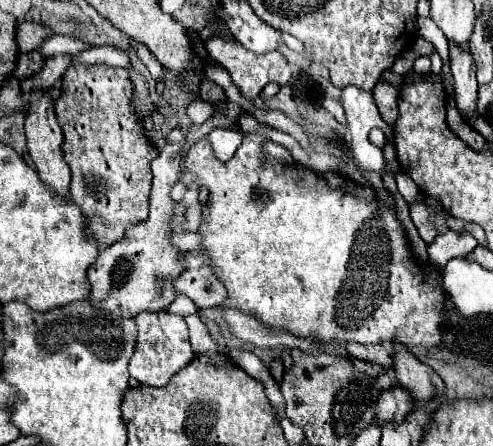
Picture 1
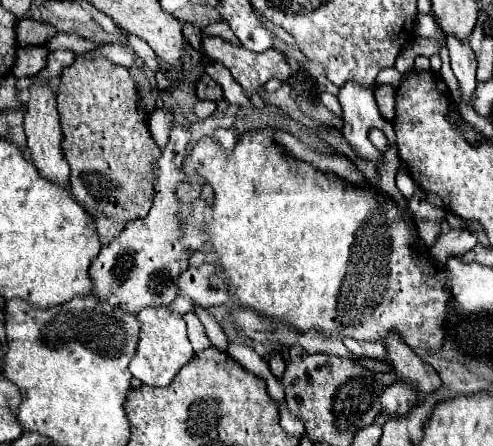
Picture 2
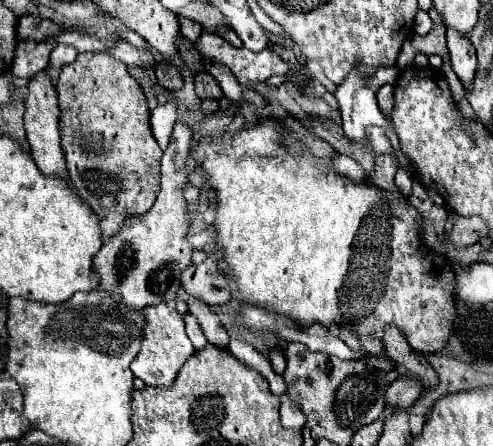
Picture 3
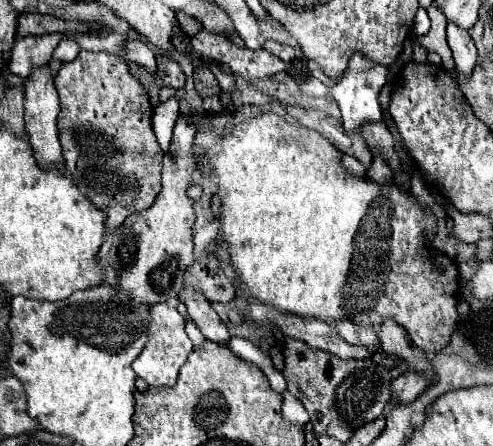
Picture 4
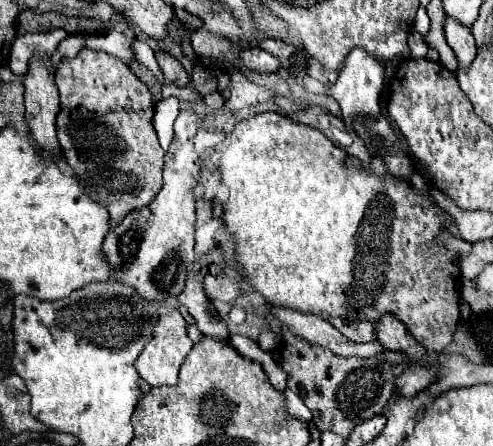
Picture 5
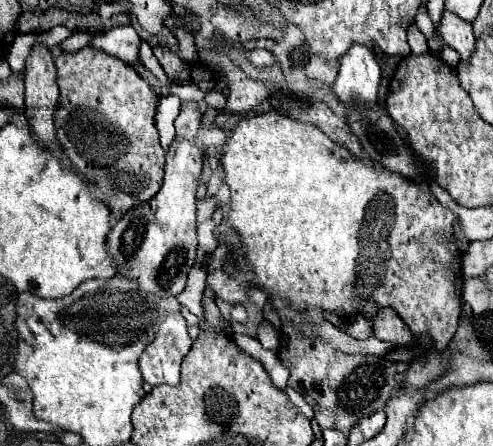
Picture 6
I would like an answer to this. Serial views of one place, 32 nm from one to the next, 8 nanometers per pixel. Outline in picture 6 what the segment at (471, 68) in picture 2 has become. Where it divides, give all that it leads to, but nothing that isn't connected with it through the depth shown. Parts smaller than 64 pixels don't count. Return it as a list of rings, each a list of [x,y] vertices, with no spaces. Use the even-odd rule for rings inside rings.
[[[444,8],[436,32],[438,32],[438,36],[428,38],[428,44],[450,46],[460,54],[462,60],[466,60],[474,52],[472,24],[468,24],[466,20],[460,20],[460,16],[456,16],[454,12],[448,12]]]

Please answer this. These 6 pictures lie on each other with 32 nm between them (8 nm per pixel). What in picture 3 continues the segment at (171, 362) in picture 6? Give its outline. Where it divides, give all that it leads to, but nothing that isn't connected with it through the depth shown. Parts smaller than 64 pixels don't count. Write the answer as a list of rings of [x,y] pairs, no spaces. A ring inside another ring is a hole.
[[[168,304],[148,306],[148,308],[144,308],[144,314],[146,314],[146,326],[144,326],[142,350],[138,352],[138,356],[134,358],[130,368],[132,368],[134,376],[142,378],[148,386],[172,386],[178,370],[194,354],[194,346],[184,332],[184,320]]]

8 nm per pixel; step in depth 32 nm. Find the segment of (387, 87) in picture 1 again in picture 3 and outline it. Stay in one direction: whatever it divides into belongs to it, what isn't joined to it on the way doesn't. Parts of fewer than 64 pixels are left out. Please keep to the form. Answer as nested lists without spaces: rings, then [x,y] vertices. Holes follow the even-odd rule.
[[[380,88],[378,90],[378,106],[384,114],[390,114],[390,110],[392,110],[392,104],[394,104],[392,94],[394,94],[392,88]]]

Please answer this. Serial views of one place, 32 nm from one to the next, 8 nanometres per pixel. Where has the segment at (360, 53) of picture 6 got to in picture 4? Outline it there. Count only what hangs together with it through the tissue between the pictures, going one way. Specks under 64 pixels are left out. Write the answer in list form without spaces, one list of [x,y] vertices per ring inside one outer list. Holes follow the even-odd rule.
[[[360,52],[352,54],[348,72],[344,72],[344,76],[340,76],[336,86],[330,88],[330,96],[340,106],[342,124],[348,134],[360,134],[360,126],[364,126],[368,122],[384,122],[388,128],[395,128],[393,123],[383,121],[384,114],[378,104],[378,94],[380,94],[382,86],[386,84],[386,80],[388,80],[388,68],[384,68],[380,64],[368,64],[368,60],[364,60],[364,56],[360,56]]]

